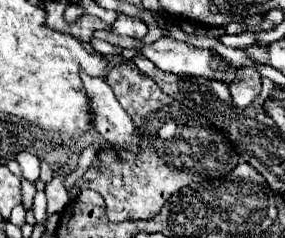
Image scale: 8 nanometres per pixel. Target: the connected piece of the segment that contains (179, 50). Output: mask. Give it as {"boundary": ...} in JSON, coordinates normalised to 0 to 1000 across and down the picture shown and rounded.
{"boundary":[[[337,130],[344,164],[365,164],[393,189],[414,189],[428,206],[484,206],[505,223],[533,265],[547,265],[561,290],[582,290],[596,307],[625,315],[688,315],[688,324],[751,324],[786,349],[821,340],[828,290],[807,273],[807,307],[737,307],[737,206],[695,206],[660,181],[618,172],[604,155],[568,155],[540,181],[505,189],[484,164],[421,155],[386,130]]]}

